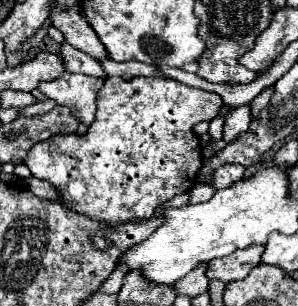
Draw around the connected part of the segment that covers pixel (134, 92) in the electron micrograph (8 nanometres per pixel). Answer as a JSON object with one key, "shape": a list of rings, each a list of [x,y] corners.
{"shape":[[[106,78],[98,92],[96,106],[96,120],[84,136],[70,134],[50,138],[36,144],[24,160],[34,178],[46,180],[58,190],[60,200],[68,210],[116,226],[138,218],[152,218],[156,208],[192,188],[202,168],[202,148],[194,134],[194,126],[202,120],[212,120],[218,114],[222,106],[218,94],[186,86],[172,78]]]}

